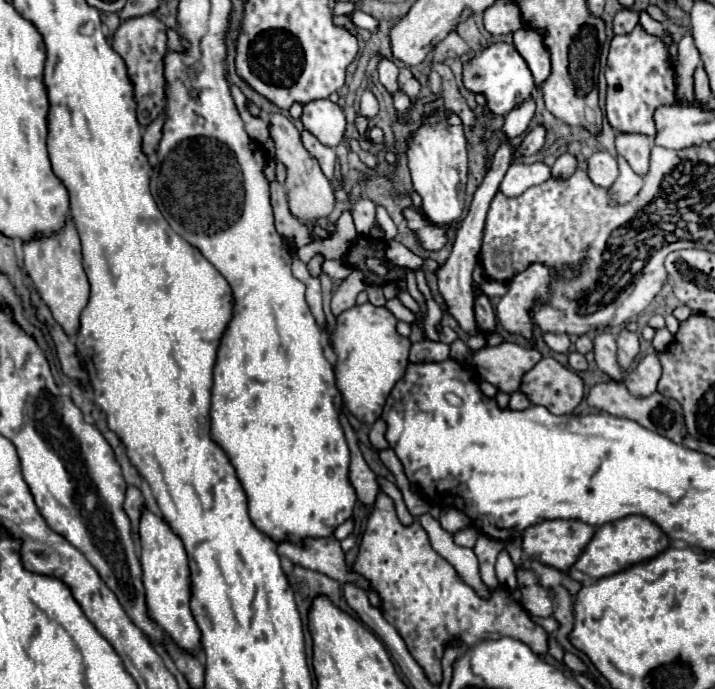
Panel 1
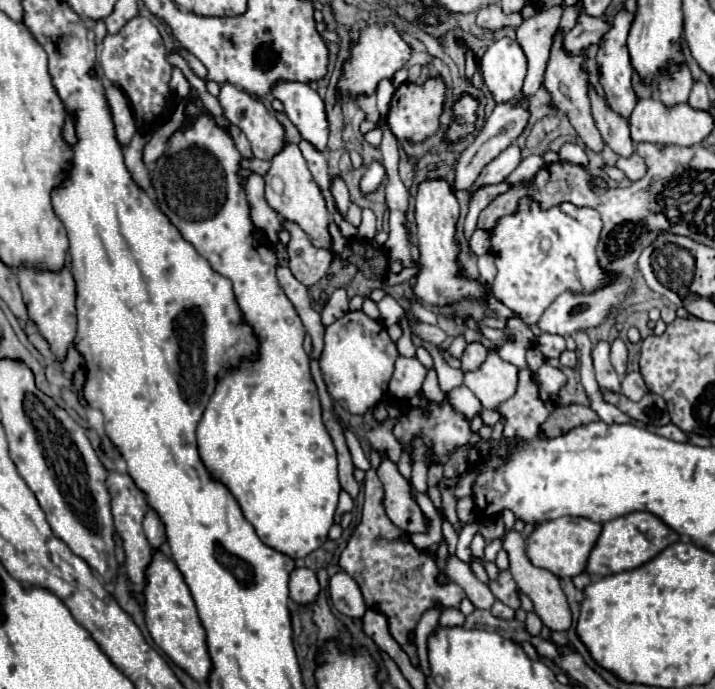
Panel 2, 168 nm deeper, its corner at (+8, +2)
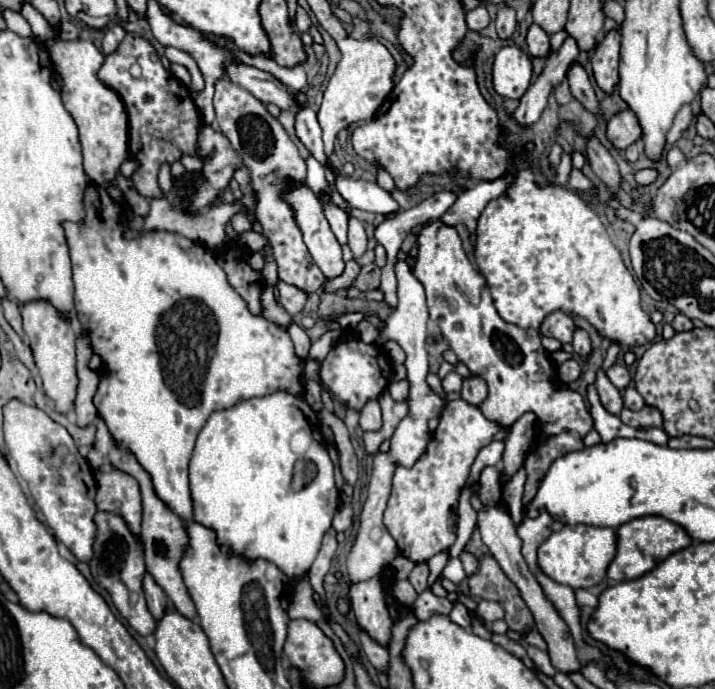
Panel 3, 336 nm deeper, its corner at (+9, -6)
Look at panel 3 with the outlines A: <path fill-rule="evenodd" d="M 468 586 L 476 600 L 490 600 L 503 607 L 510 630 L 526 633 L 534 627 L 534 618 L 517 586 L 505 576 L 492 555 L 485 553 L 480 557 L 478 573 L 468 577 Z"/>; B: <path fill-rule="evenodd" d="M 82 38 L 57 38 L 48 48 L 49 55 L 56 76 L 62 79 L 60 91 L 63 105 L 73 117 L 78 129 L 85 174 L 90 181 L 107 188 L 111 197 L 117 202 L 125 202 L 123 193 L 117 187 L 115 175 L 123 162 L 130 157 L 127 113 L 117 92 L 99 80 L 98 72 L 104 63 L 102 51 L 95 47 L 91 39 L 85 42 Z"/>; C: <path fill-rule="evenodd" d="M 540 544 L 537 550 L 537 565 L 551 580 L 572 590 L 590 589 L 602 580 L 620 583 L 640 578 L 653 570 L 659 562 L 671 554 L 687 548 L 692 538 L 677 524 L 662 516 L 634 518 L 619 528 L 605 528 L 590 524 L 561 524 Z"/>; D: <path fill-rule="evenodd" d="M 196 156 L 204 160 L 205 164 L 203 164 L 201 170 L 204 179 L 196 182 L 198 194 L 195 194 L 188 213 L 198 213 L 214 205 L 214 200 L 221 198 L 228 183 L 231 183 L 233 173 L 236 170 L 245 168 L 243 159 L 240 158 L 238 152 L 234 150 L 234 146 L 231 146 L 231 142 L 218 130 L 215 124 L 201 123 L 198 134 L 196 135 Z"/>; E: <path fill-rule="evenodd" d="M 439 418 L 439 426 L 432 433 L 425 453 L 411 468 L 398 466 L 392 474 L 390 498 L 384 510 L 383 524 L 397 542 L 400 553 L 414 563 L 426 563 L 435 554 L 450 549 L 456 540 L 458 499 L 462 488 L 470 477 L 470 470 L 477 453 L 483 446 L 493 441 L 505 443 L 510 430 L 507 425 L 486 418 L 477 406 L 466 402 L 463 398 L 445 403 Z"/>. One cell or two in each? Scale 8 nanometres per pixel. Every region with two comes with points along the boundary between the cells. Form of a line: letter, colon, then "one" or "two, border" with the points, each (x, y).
A: one
B: one
C: two, border (616, 529), (615, 553), (607, 564), (606, 578)
D: one
E: one

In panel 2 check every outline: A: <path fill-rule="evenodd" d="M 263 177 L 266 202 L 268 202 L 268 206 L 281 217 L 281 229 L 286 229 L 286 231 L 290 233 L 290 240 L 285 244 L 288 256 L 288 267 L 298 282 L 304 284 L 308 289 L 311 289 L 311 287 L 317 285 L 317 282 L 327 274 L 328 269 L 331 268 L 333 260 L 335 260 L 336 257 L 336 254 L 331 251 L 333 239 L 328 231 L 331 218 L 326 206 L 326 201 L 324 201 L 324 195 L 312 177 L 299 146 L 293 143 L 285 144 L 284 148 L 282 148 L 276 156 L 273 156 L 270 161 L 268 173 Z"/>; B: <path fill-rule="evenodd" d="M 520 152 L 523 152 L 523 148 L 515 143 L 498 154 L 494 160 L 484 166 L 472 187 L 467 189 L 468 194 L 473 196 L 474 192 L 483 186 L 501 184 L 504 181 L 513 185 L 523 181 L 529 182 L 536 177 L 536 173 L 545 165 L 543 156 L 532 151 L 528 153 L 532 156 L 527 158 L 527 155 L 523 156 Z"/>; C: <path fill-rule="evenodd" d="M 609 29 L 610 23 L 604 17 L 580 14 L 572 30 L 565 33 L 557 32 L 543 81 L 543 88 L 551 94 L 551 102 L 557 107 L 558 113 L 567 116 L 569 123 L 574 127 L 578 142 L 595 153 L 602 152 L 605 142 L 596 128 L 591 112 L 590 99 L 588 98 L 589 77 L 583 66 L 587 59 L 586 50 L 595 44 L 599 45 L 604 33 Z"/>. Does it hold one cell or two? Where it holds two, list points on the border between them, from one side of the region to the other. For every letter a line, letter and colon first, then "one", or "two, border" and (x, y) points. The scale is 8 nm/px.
A: two, border (281, 219), (285, 218), (293, 221), (316, 247), (330, 250)
B: two, border (523, 156), (515, 168), (505, 180)
C: two, border (563, 33), (562, 48), (571, 55), (584, 56)

